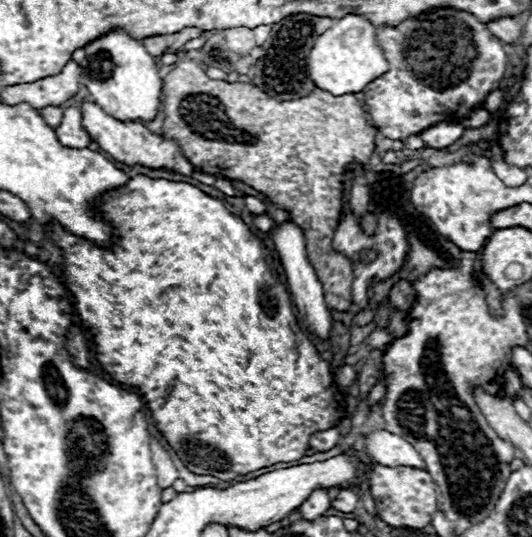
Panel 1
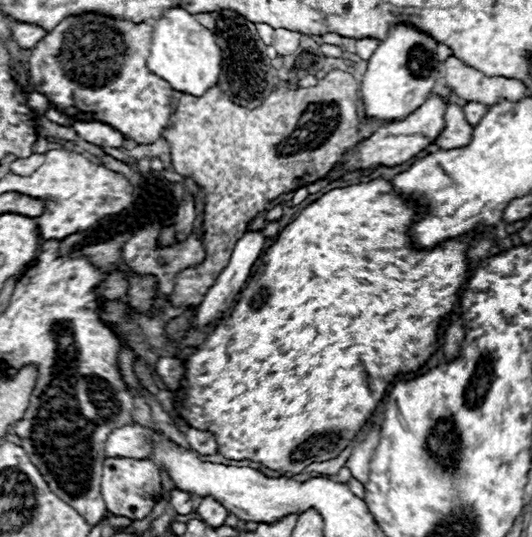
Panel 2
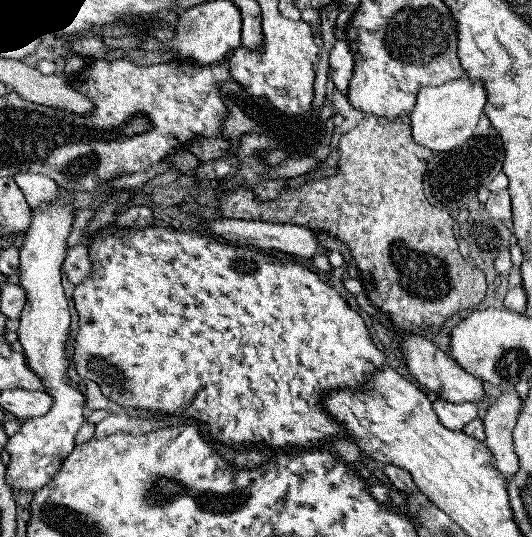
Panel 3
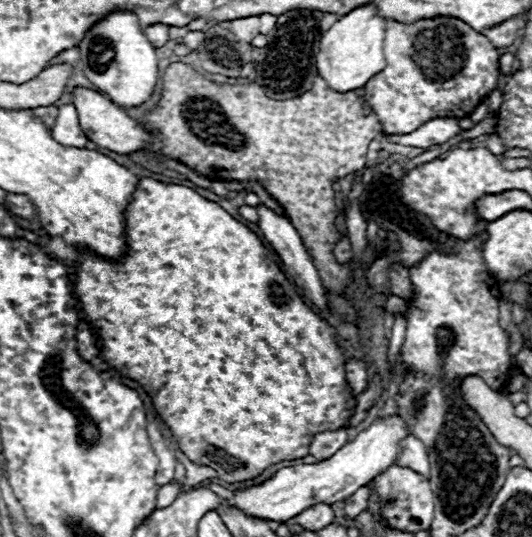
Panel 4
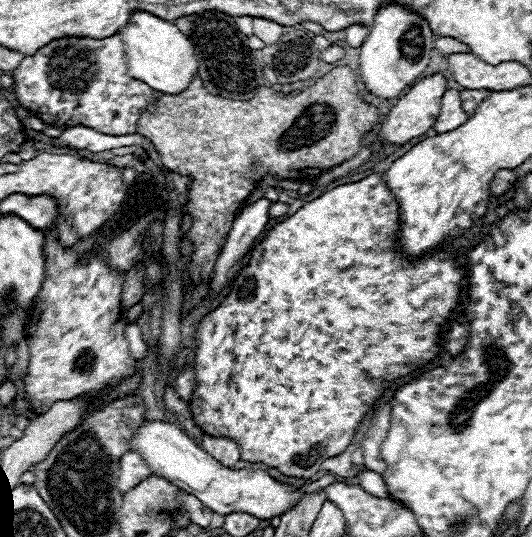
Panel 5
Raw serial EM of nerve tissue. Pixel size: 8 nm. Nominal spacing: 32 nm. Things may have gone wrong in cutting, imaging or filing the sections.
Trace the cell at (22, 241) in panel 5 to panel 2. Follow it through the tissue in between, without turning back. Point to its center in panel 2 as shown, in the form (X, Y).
(8, 234)

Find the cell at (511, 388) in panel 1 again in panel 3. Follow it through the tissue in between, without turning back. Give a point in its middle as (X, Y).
(73, 65)

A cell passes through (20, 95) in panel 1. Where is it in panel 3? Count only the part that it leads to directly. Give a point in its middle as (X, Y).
(499, 421)

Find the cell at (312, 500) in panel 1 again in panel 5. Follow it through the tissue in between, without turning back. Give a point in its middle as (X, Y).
(239, 525)

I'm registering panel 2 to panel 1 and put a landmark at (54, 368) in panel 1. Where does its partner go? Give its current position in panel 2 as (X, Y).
(480, 364)

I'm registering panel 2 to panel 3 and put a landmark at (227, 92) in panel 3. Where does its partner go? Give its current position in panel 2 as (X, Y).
(74, 247)

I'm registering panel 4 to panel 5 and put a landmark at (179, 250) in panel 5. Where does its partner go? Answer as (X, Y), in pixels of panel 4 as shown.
(350, 253)

